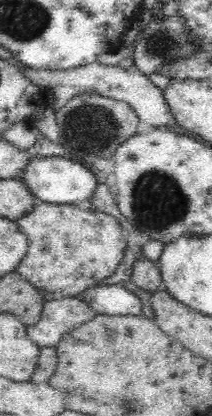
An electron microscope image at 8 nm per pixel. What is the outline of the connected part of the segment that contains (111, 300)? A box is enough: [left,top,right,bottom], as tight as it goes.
[89,285,143,316]

